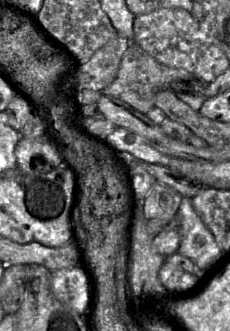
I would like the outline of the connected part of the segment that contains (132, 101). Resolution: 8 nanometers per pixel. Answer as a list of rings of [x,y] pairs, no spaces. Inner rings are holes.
[[[130,43],[124,52],[115,80],[106,88],[107,93],[127,103],[142,114],[147,114],[155,107],[155,96],[169,83],[181,80],[197,79],[193,74],[173,67],[169,67],[157,61],[135,43]]]

